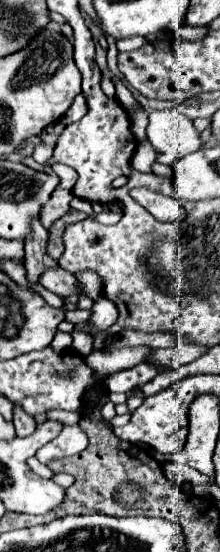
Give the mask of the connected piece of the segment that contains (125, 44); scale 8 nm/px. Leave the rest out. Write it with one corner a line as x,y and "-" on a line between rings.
130,37
130,39
120,39
120,41
116,41
116,47
118,47
120,53
124,53
124,51
140,49
144,43
146,43
144,37

